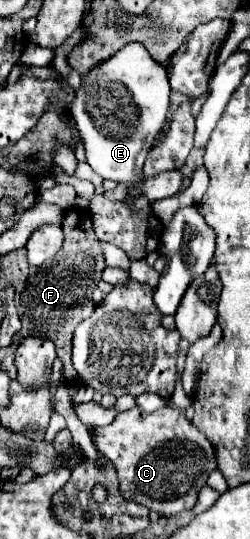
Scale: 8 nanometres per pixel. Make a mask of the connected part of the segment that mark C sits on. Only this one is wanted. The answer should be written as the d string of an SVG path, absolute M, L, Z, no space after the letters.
M170 405L154 413L146 413L140 407L118 413L110 425L92 429L92 441L98 453L116 467L124 499L140 503L164 517L192 509L198 489L206 485L208 475L216 469L212 443L182 411Z

